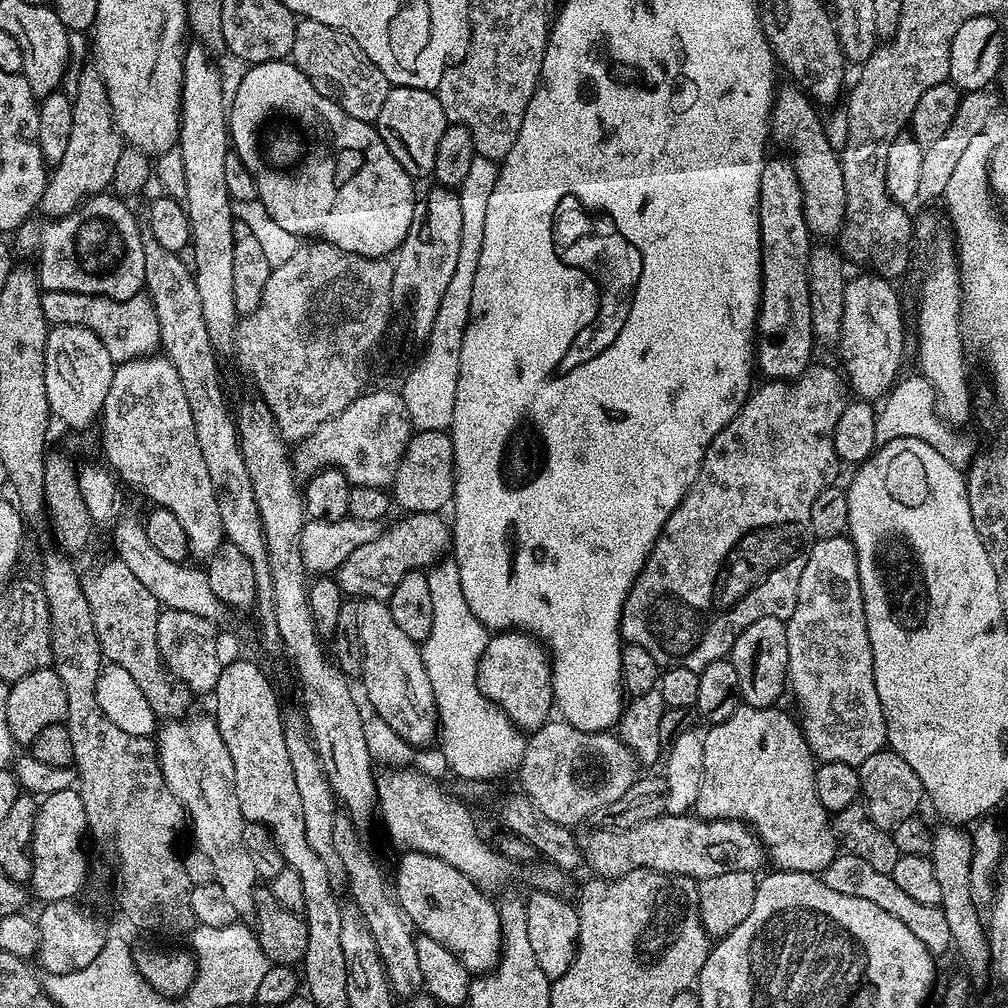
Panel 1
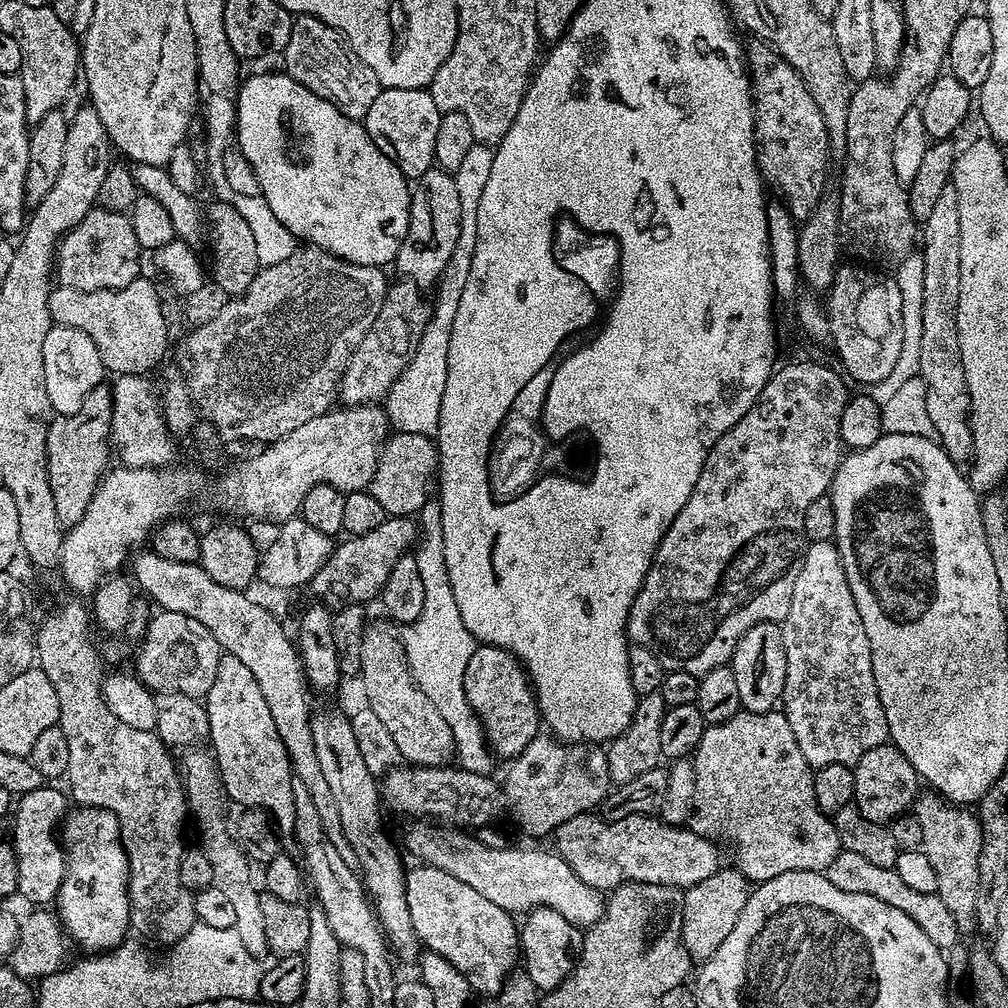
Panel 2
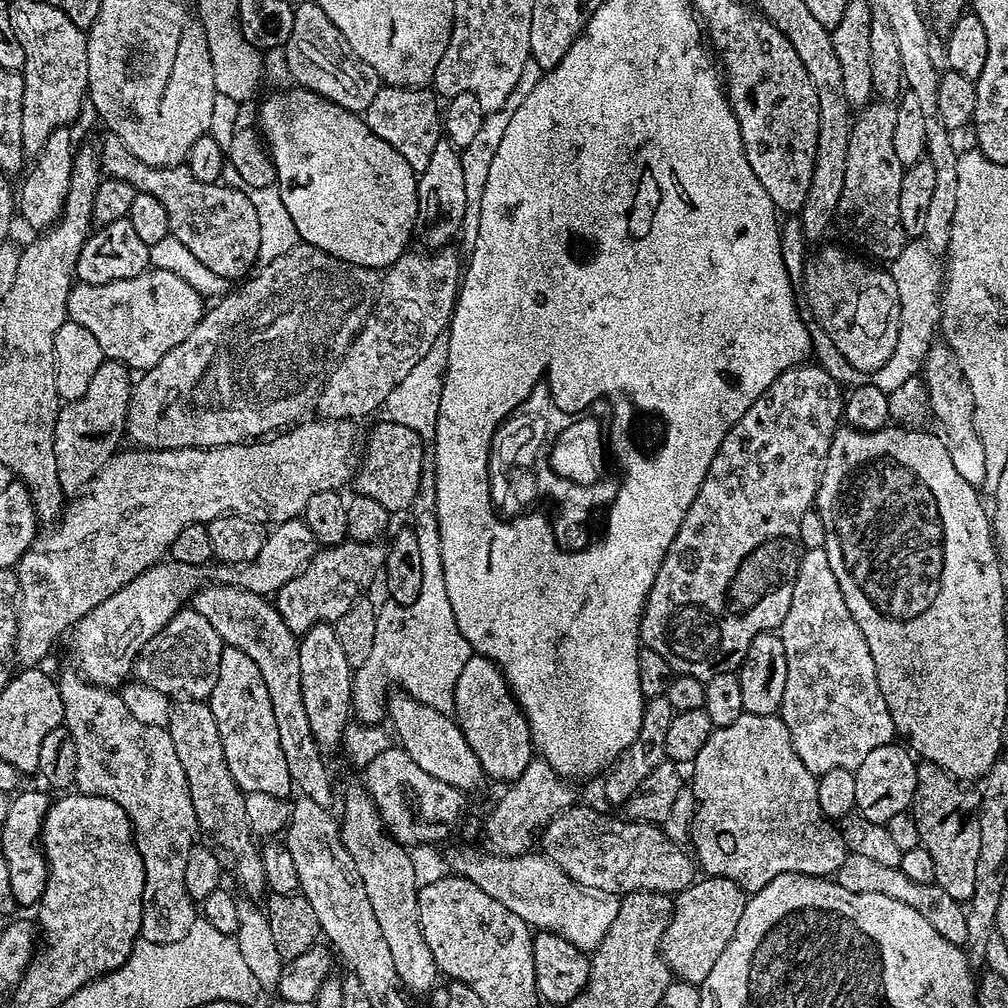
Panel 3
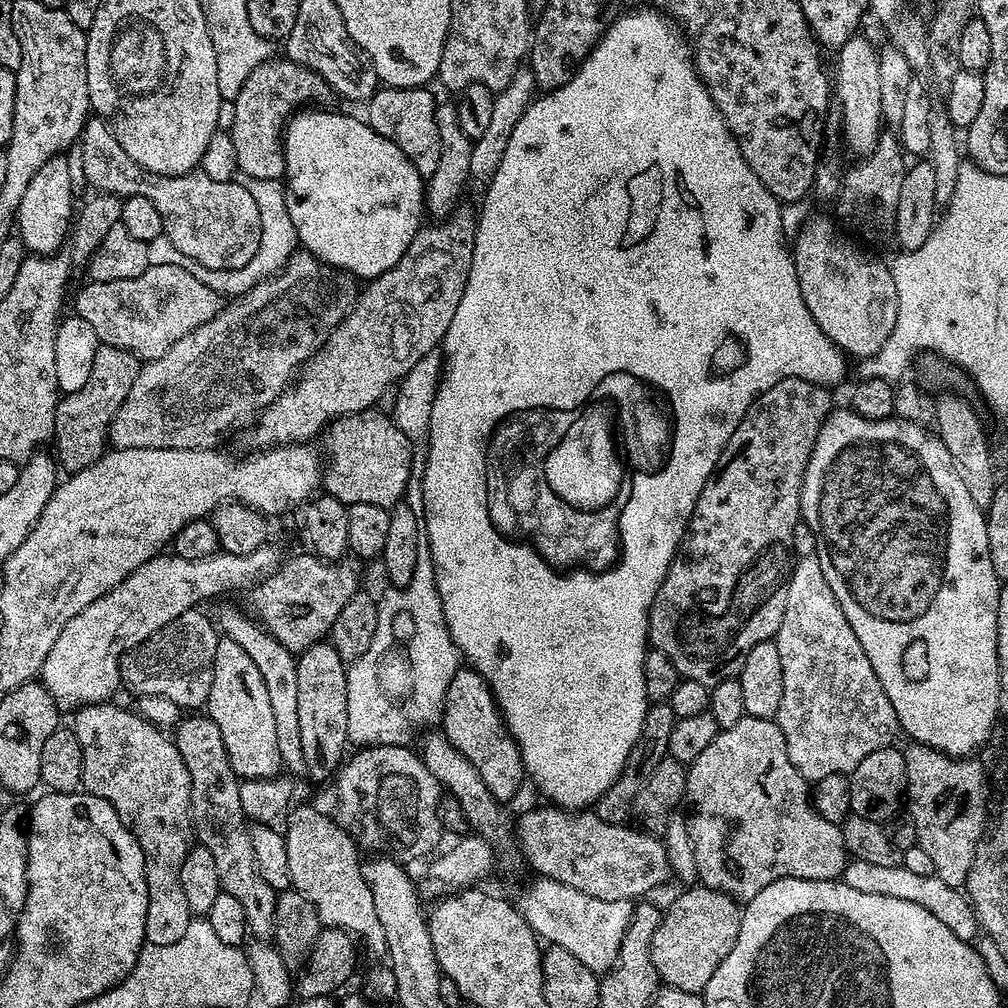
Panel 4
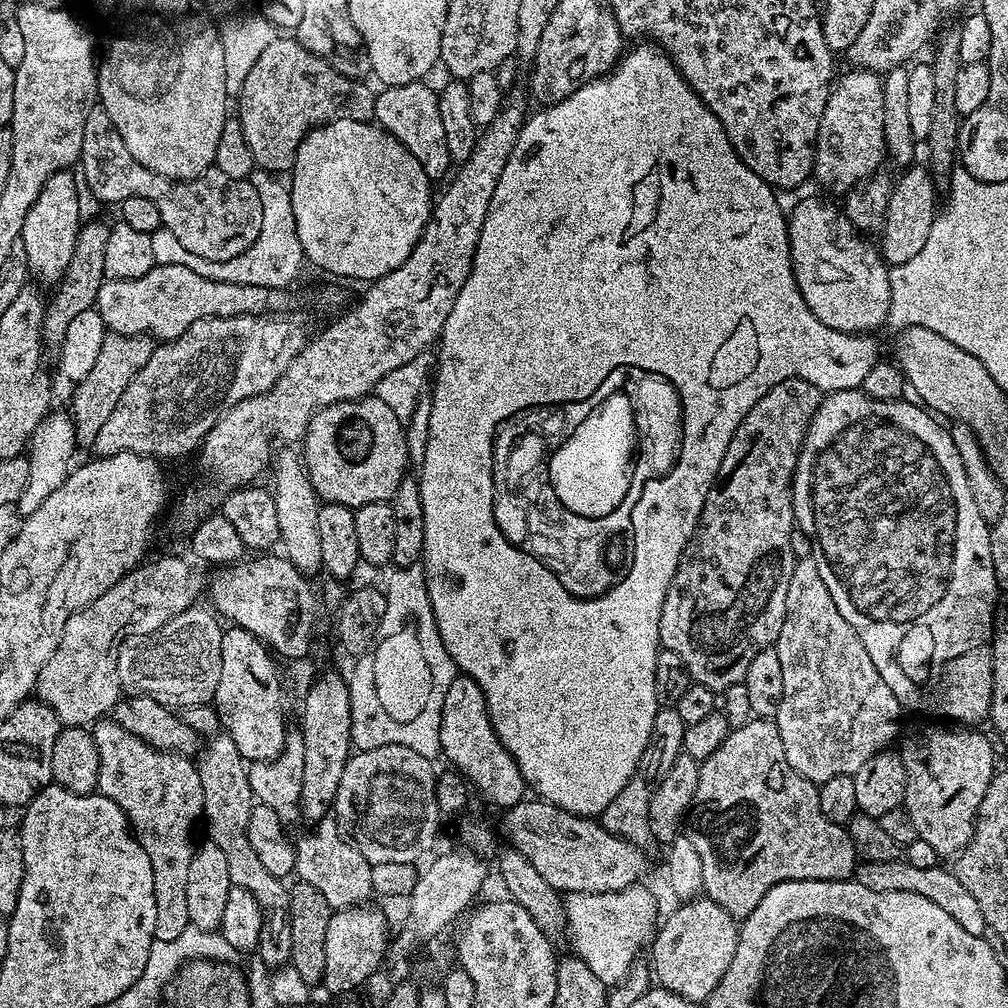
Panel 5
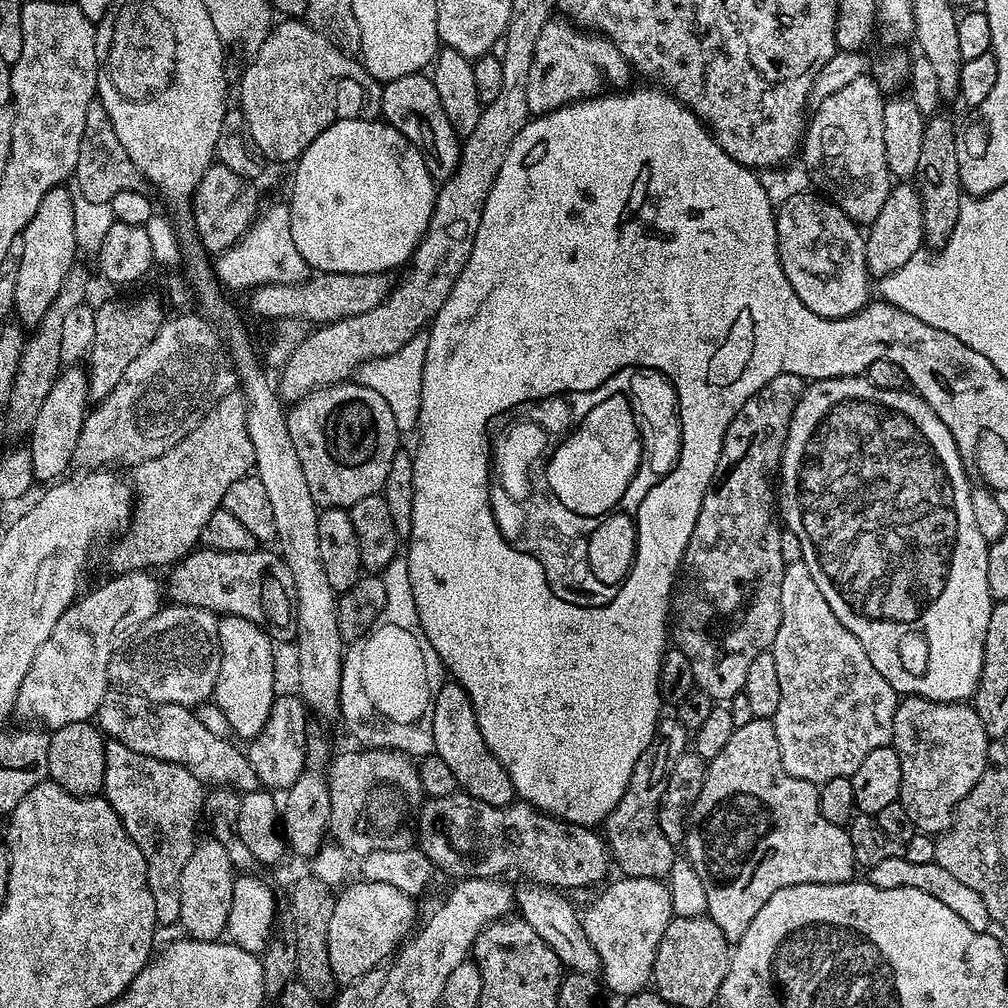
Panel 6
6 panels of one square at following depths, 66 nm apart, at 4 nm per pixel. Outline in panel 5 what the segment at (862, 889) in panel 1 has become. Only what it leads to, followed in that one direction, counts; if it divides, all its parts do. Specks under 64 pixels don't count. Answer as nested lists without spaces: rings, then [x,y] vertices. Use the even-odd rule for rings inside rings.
[[[901,858],[890,862],[860,862],[856,865],[854,873],[856,883],[866,886],[866,890],[882,890],[883,892],[905,892],[906,894],[922,894],[929,902],[934,902],[941,910],[946,910],[962,930],[967,930],[975,936],[984,936],[986,925],[982,918],[982,909],[978,906],[978,901],[974,899],[974,894],[958,882],[955,871],[948,872],[943,866],[937,866],[930,870],[925,870],[919,866],[910,866],[908,861]]]

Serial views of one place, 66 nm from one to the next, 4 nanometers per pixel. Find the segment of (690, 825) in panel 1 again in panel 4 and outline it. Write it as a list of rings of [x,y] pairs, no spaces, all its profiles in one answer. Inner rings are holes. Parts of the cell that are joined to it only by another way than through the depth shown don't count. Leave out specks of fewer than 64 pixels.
[[[547,806],[548,808],[536,808],[533,812],[528,812],[524,817],[521,818],[520,824],[515,825],[515,835],[518,837],[519,843],[522,845],[522,851],[524,858],[529,869],[533,868],[533,873],[545,876],[551,880],[557,880],[562,882],[566,886],[570,886],[574,890],[578,890],[582,894],[586,894],[590,898],[602,898],[606,902],[618,902],[619,900],[631,900],[635,901],[637,898],[644,898],[647,892],[652,892],[655,888],[663,886],[667,880],[670,880],[672,876],[672,867],[666,856],[666,850],[664,849],[663,839],[657,838],[653,833],[645,832],[639,827],[633,826],[628,828],[627,823],[622,824],[611,824],[606,822],[602,818],[596,816],[595,811],[592,810],[569,810],[567,808],[561,808],[559,806]]]

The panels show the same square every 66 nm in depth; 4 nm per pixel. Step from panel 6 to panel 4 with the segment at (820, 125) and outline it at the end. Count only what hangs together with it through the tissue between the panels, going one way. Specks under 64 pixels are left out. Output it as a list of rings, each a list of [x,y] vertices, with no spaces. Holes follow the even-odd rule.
[[[863,34],[851,36],[835,53],[836,56],[836,80],[834,76],[834,96],[840,99],[840,120],[844,123],[844,140],[852,152],[857,152],[857,157],[867,157],[868,153],[876,147],[876,141],[882,131],[882,94],[878,75],[878,62],[880,61],[878,50]]]

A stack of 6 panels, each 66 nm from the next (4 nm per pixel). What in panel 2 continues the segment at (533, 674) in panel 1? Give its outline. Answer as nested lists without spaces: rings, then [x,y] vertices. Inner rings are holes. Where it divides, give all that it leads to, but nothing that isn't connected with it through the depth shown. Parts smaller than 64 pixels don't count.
[[[496,644],[478,646],[470,656],[463,679],[467,701],[474,712],[480,717],[493,753],[497,757],[512,760],[526,750],[542,728],[542,717],[536,706],[536,694],[532,691],[524,665],[509,652],[507,647]]]

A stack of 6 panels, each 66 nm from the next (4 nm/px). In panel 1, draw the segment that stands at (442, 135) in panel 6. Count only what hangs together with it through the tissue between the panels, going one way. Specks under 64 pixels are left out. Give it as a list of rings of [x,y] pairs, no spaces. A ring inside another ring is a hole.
[[[392,86],[386,94],[386,102],[382,102],[382,110],[378,110],[374,127],[382,142],[386,142],[386,150],[394,154],[398,166],[402,166],[408,176],[428,178],[432,176],[434,154],[438,154],[438,142],[448,129],[449,123],[435,91]]]

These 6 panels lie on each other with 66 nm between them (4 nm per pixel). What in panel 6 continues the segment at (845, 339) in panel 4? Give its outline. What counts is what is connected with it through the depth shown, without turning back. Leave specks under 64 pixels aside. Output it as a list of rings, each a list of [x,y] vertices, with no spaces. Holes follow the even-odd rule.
[[[812,190],[786,198],[776,208],[776,229],[782,270],[794,286],[794,294],[814,314],[837,320],[861,312],[869,304],[873,281],[866,266],[865,237],[831,199]]]

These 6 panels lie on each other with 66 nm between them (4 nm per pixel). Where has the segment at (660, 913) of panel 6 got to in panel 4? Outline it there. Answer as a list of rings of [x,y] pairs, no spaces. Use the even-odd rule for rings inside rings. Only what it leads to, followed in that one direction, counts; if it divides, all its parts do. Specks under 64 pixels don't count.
[[[545,876],[532,878],[514,900],[516,909],[531,926],[541,941],[549,945],[570,950],[582,966],[603,974],[617,963],[620,943],[632,921],[634,904],[631,900],[606,902],[602,898],[590,898],[570,886]]]

